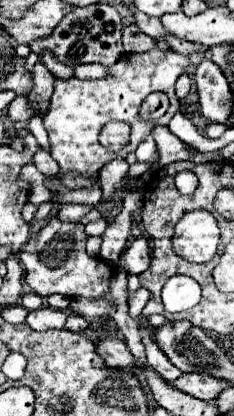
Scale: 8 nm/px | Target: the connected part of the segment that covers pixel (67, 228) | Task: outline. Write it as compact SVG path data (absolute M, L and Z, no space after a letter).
M53 215L47 225L21 247L19 261L25 267L27 285L41 297L49 297L53 293L61 293L71 299L105 297L109 291L109 283L115 277L115 267L111 267L103 259L89 257L85 251L85 239L87 235L83 223L67 223Z

